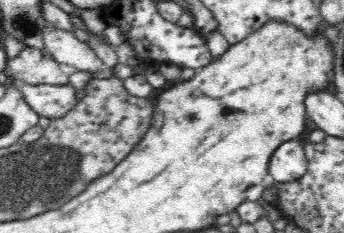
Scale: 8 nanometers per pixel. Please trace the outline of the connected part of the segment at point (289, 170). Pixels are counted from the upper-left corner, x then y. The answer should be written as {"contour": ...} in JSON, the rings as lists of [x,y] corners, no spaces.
{"contour":[[[299,139],[283,142],[269,162],[269,180],[287,183],[302,178],[307,171],[307,158]]]}

